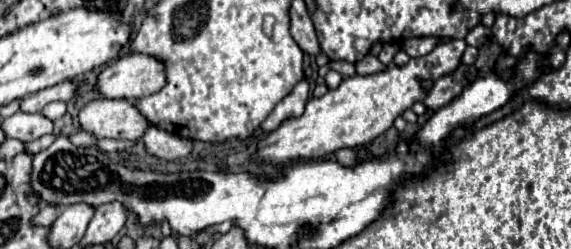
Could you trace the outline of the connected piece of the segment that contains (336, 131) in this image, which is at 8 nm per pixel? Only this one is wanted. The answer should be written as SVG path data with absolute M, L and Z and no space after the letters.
M450 39L442 45L438 45L432 53L424 55L424 57L416 57L410 59L406 65L398 67L398 65L388 65L384 71L376 73L376 75L354 75L354 77L346 77L338 89L328 91L322 97L312 97L306 103L306 111L302 113L302 117L298 119L288 119L284 121L276 131L272 131L268 137L264 137L258 143L258 151L256 151L256 159L262 159L266 163L286 163L286 161L298 161L298 159L320 159L328 153L334 153L342 147L358 147L358 145L366 145L372 139L376 139L378 135L382 135L384 131L388 131L394 123L394 119L398 115L402 115L406 109L410 109L416 101L424 101L428 95L428 87L424 87L424 81L436 81L444 75L452 75L458 65L462 63L462 55L466 49L466 41L464 39Z

